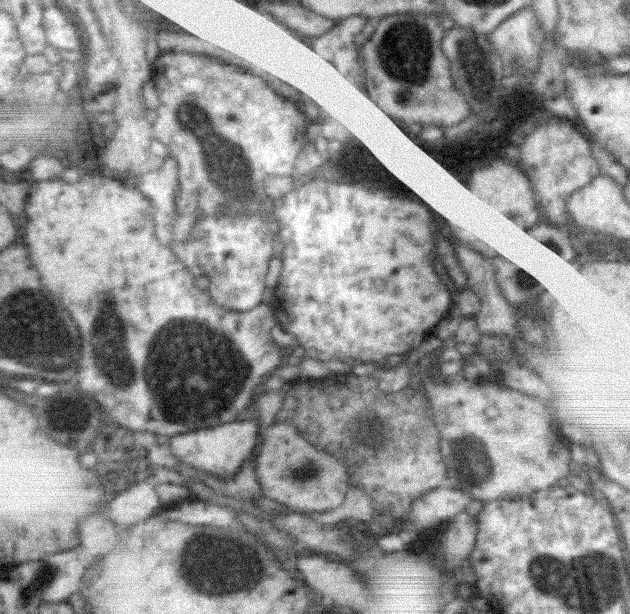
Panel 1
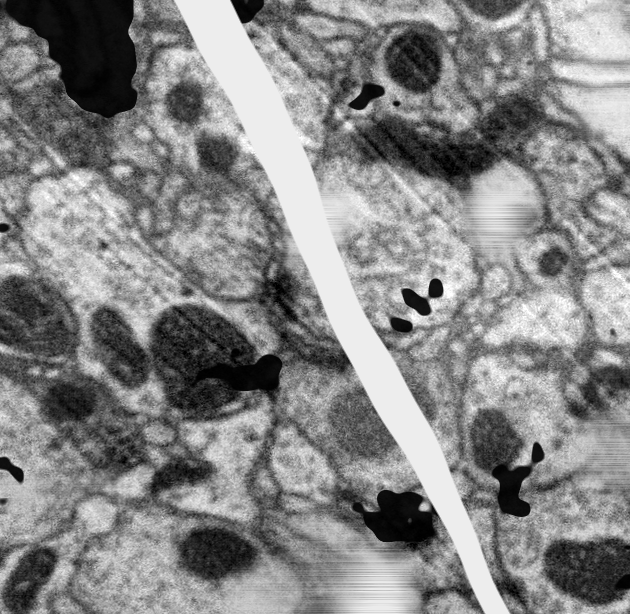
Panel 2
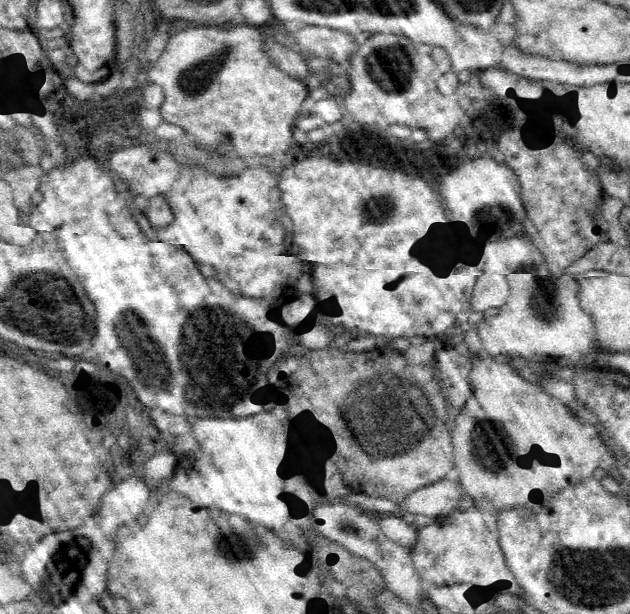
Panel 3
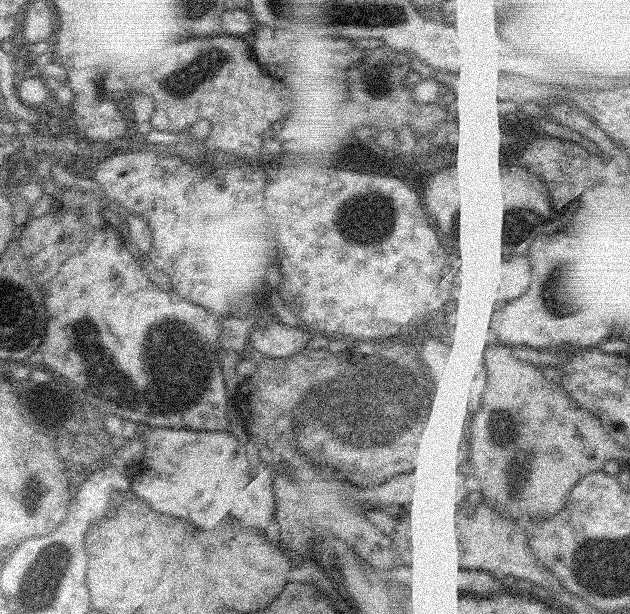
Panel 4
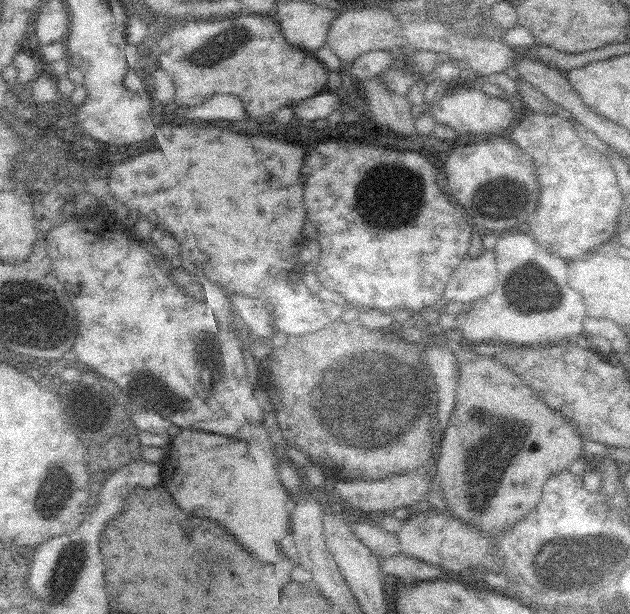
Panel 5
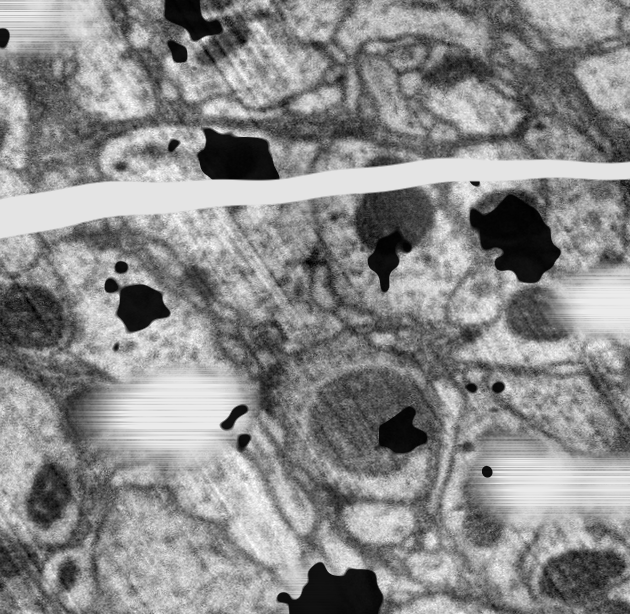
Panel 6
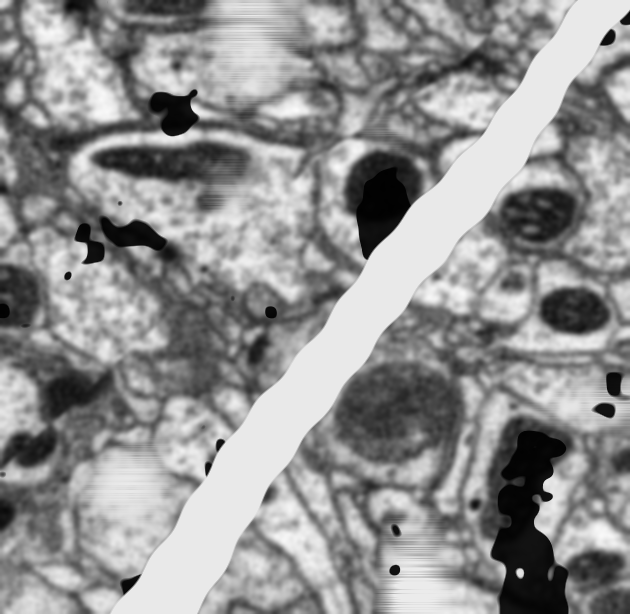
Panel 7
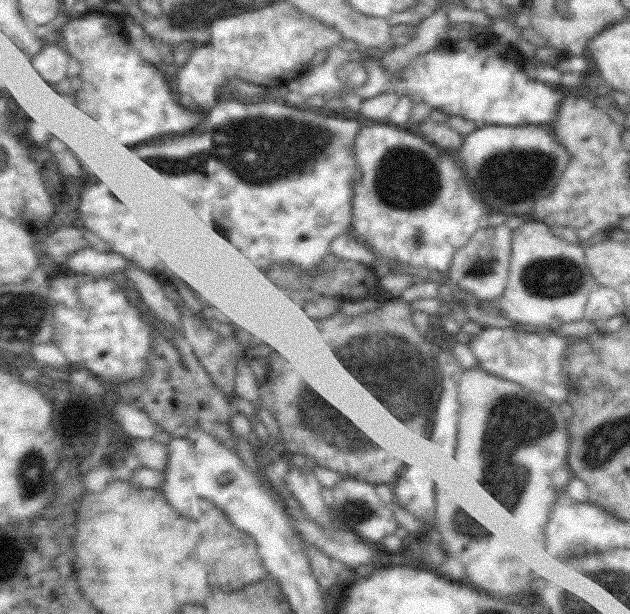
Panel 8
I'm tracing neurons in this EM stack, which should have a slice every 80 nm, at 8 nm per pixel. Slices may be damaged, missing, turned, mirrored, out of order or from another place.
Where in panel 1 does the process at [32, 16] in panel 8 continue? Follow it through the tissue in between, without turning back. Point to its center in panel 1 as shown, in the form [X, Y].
[59, 31]

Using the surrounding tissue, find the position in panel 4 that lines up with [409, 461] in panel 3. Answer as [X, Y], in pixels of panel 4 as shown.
[391, 449]

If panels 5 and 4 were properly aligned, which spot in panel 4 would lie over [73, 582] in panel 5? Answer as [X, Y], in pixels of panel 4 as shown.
[55, 581]

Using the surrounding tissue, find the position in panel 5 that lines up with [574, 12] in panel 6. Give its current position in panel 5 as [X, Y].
[572, 14]

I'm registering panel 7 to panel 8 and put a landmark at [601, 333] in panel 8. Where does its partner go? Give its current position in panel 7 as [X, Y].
[623, 361]

